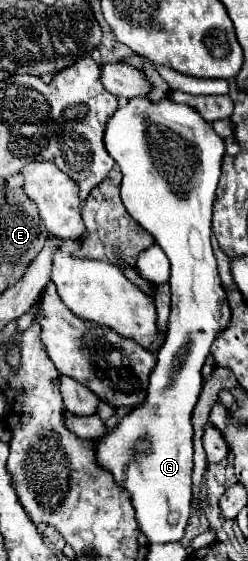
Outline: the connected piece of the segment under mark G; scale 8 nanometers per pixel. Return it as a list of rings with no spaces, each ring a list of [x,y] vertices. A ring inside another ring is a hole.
[[[132,98],[108,118],[104,130],[104,146],[108,154],[120,166],[122,178],[122,202],[130,216],[142,224],[156,240],[158,246],[166,252],[172,272],[170,272],[170,290],[172,290],[172,312],[168,320],[168,330],[164,346],[158,352],[156,368],[150,376],[148,400],[136,406],[128,416],[120,420],[116,428],[96,442],[96,460],[102,468],[108,468],[114,474],[114,480],[122,484],[130,496],[136,510],[136,520],[150,544],[178,542],[184,536],[184,528],[190,518],[190,500],[192,500],[192,410],[198,402],[202,380],[200,368],[204,366],[212,342],[218,334],[230,324],[230,306],[226,292],[222,288],[220,276],[216,272],[216,258],[210,246],[210,224],[212,224],[212,206],[216,198],[216,182],[220,180],[220,164],[224,156],[224,140],[216,136],[212,126],[198,116],[194,108],[176,104],[168,98],[152,102],[150,98]]]

